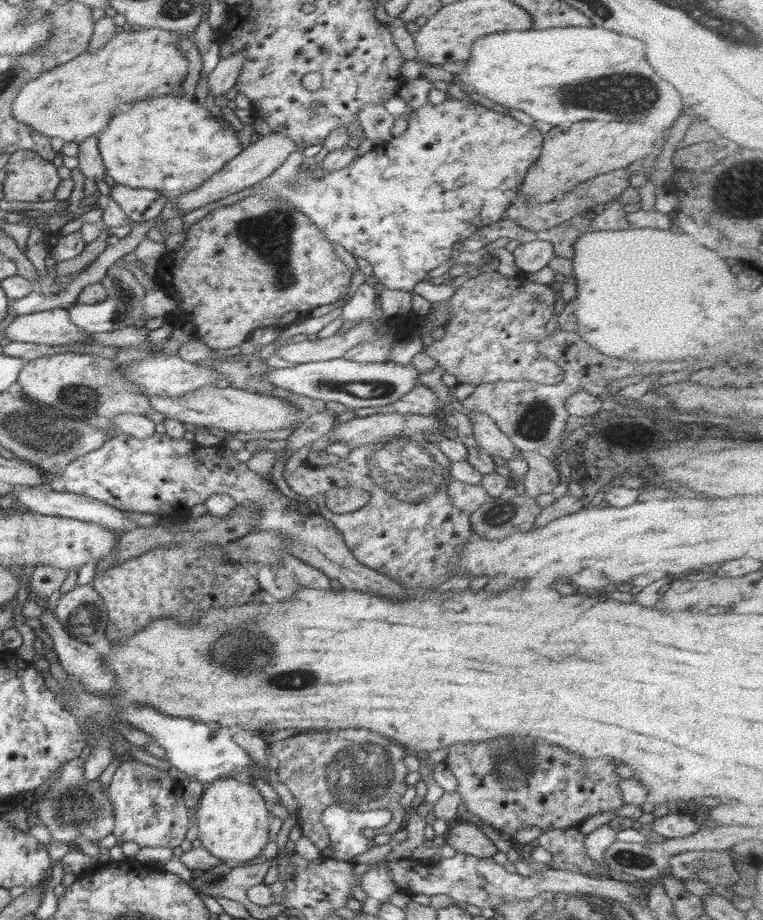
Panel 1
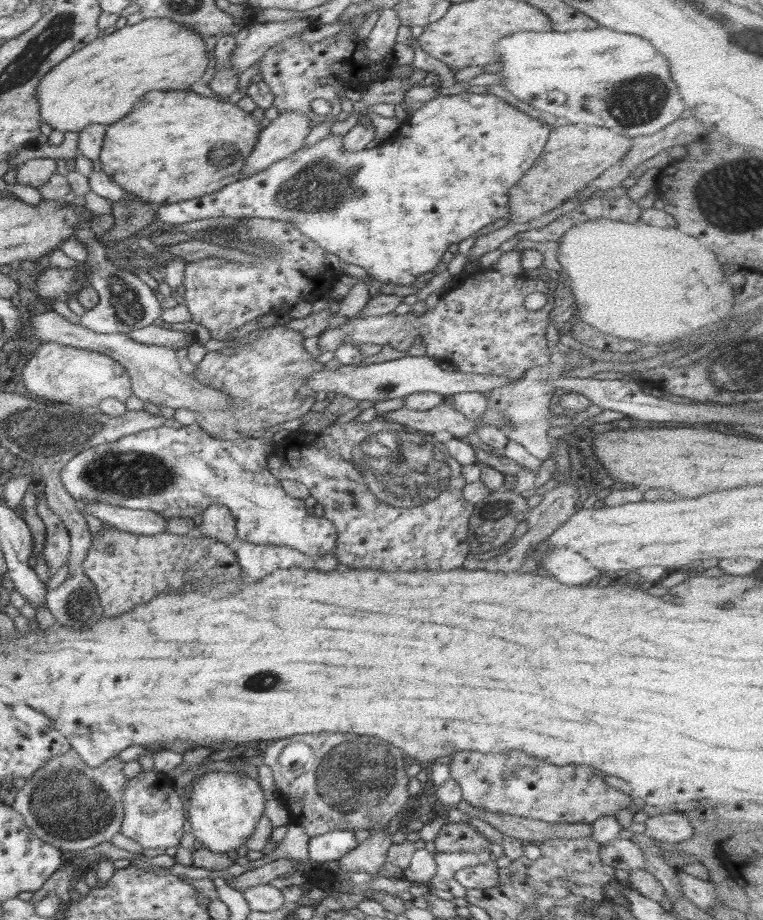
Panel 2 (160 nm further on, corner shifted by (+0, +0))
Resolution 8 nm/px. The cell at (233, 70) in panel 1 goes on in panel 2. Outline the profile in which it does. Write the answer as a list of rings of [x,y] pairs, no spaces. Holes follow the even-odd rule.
[[[288,19],[242,27],[235,34],[237,47],[230,56],[232,70],[235,74],[242,75],[250,66],[260,61],[269,48],[315,25],[315,19],[310,19],[312,24],[308,19]]]

